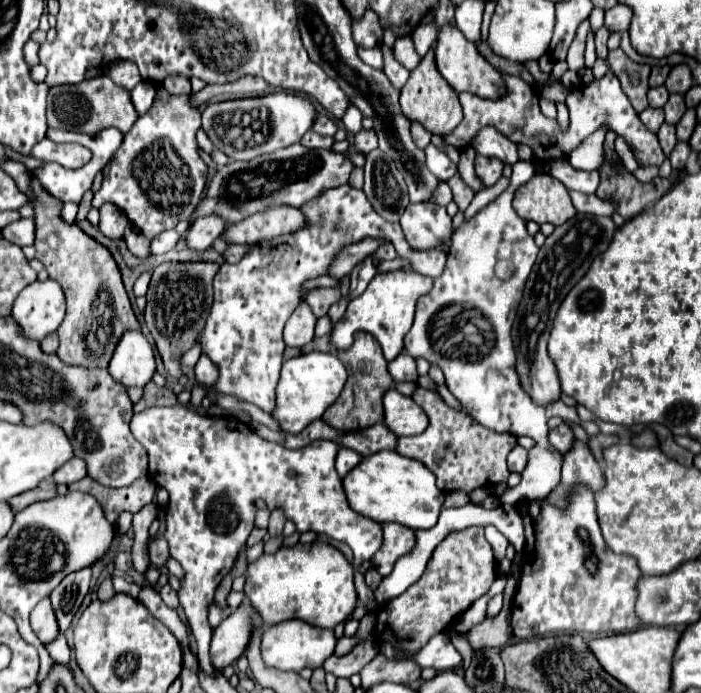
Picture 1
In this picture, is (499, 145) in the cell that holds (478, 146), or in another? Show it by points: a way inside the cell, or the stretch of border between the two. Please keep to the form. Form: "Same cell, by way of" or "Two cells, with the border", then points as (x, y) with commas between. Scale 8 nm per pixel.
Same cell, by way of (489, 147)

